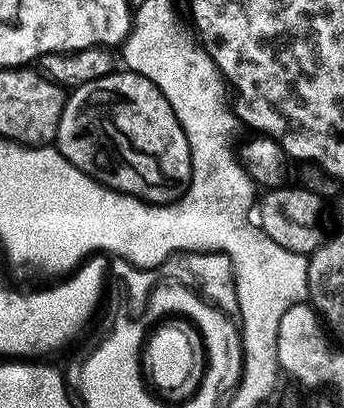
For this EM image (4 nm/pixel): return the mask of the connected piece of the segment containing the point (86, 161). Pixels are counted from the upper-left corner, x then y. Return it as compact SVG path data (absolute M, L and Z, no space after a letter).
M116 71L105 75L101 79L93 79L93 83L76 85L70 90L69 96L63 102L63 114L61 115L57 138L57 151L71 166L85 171L95 181L99 181L119 193L127 193L139 201L148 201L150 205L170 205L172 201L177 201L180 197L185 196L187 188L191 185L189 140L185 137L185 131L182 130L177 115L173 113L173 107L169 105L169 100L165 99L165 95L149 79L130 71Z

